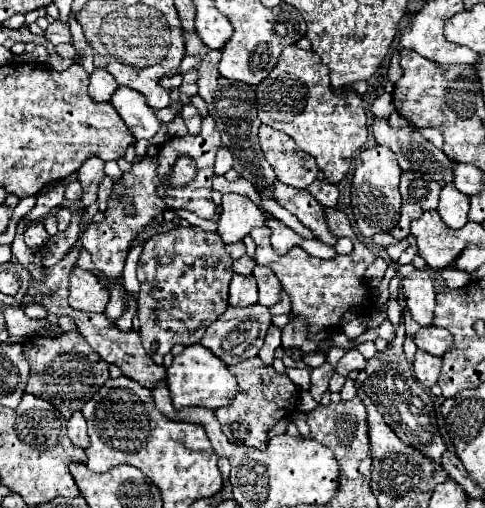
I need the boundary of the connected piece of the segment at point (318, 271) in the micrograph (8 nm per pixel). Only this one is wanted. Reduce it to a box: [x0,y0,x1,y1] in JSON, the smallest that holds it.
[250,208,376,338]

